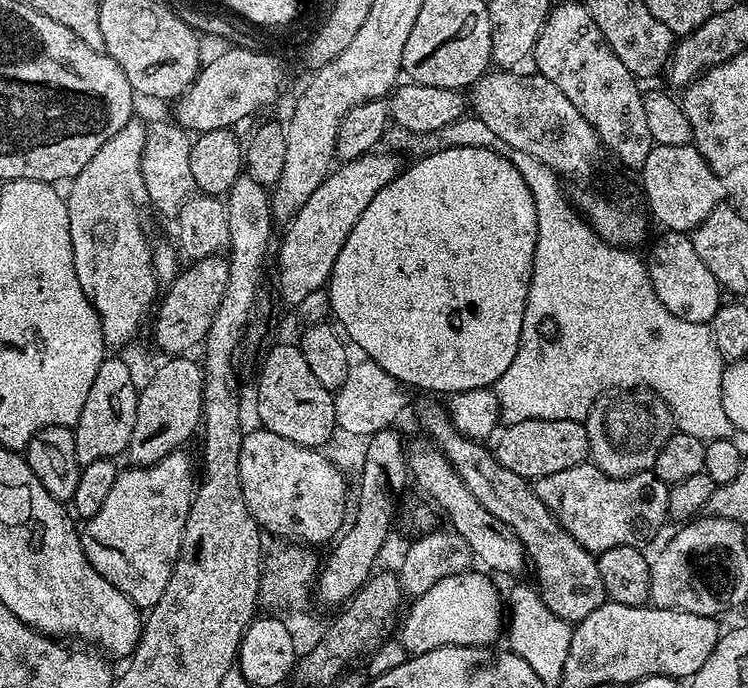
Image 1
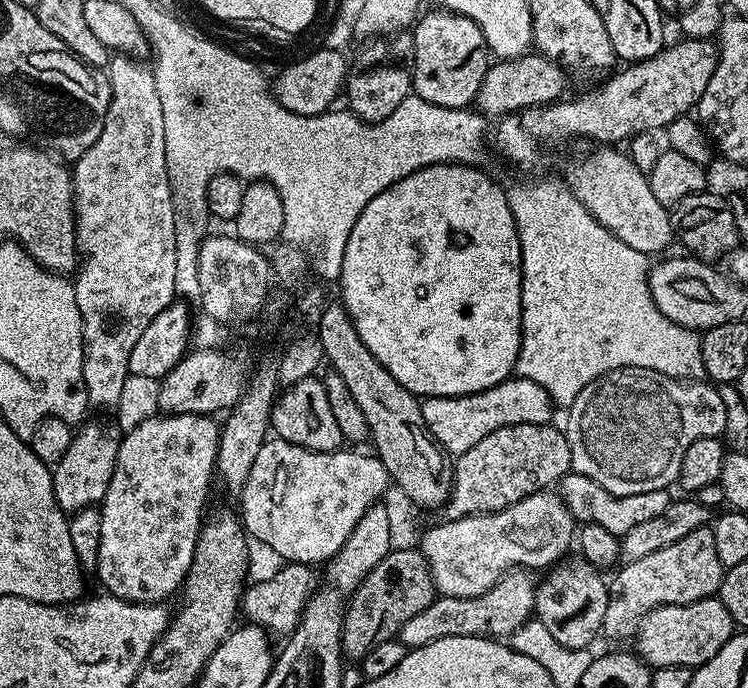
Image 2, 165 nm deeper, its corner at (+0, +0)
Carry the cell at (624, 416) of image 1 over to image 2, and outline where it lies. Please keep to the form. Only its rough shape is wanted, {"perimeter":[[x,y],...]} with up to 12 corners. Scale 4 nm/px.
{"perimeter":[[645,368],[569,404],[571,471],[618,497],[669,489],[725,433],[715,385]]}

